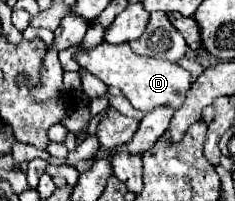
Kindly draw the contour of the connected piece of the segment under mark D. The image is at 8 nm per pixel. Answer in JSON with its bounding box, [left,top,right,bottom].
[75,41,193,113]

